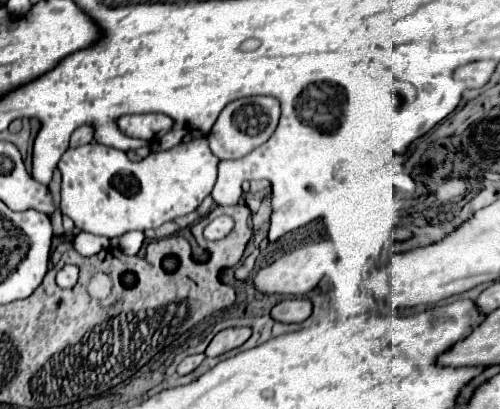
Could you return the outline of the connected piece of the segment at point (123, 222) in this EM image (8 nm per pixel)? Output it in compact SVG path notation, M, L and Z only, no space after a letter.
M192 138L174 148L152 152L140 162L132 162L122 150L98 142L68 148L58 162L62 174L60 212L72 218L78 230L106 238L122 236L130 230L158 228L198 208L212 192L218 162L206 138Z

